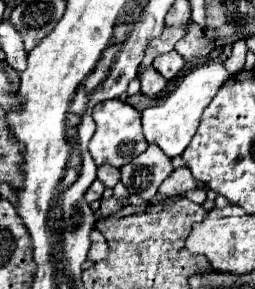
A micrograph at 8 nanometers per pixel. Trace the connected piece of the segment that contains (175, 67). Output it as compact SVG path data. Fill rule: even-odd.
M172 50L172 52L168 52L168 54L160 54L156 60L154 60L154 70L158 70L166 80L172 80L172 78L176 78L180 72L182 72L182 68L184 68L184 58L176 52L176 50Z

